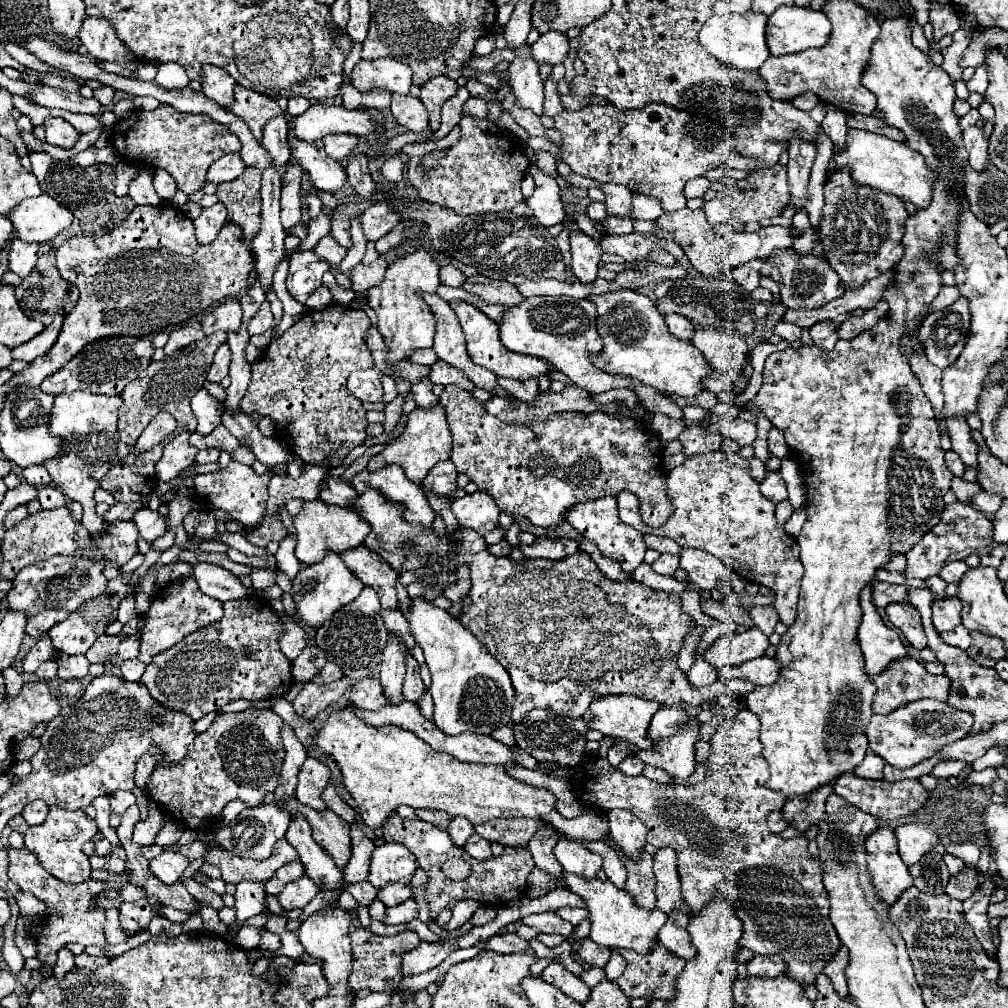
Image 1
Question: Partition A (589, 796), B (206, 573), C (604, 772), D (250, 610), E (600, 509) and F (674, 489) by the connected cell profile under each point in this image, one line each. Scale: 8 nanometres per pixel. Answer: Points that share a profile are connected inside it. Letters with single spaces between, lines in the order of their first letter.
A C
B
D
E
F

